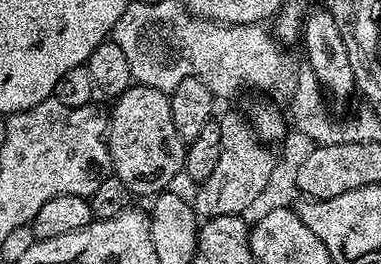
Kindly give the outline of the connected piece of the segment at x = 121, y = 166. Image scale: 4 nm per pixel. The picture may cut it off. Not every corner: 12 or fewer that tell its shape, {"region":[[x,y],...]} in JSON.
{"region":[[137,83],[111,102],[111,172],[159,195],[184,167],[170,96]]}

